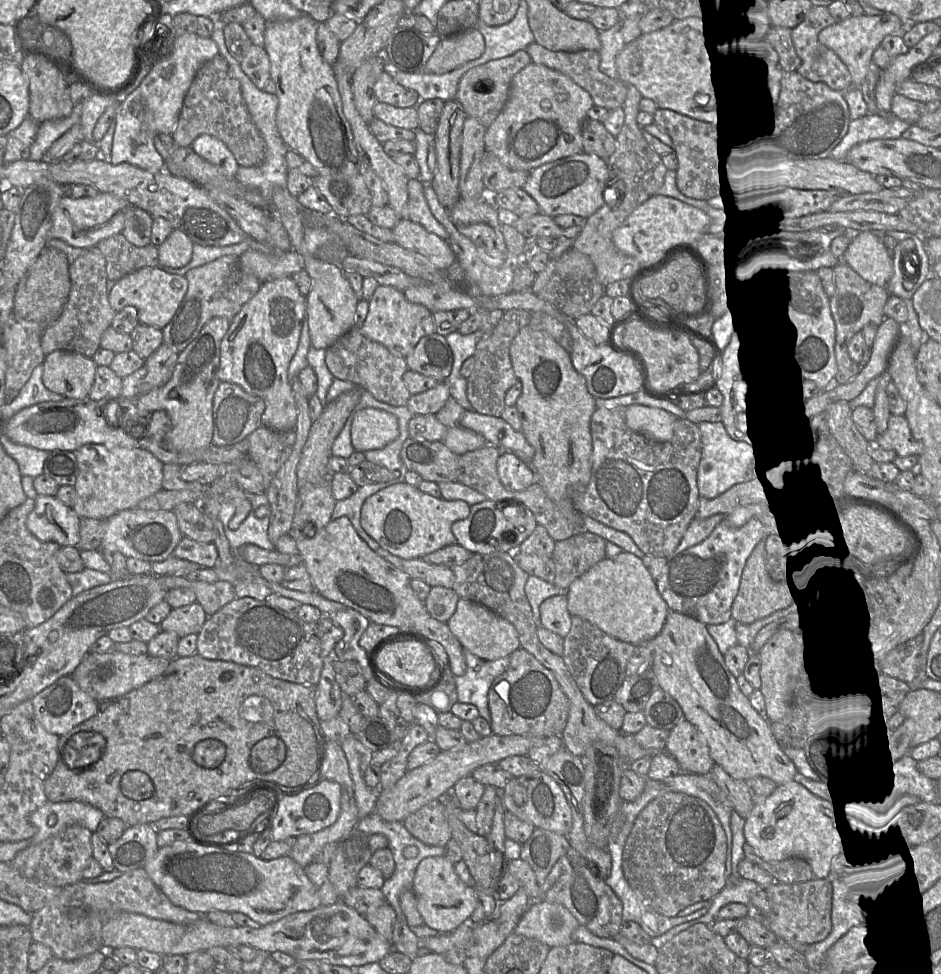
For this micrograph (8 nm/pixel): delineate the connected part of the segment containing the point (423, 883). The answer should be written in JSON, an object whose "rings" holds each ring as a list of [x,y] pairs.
{"rings":[[[445,856],[427,857],[419,863],[413,891],[424,924],[441,933],[451,933],[465,921],[470,921],[470,916],[477,906],[477,887],[466,885],[458,877],[454,864]]]}

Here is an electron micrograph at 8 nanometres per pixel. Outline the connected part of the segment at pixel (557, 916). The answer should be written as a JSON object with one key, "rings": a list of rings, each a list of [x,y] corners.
{"rings":[[[541,899],[531,902],[514,933],[536,939],[553,948],[573,943],[572,933],[579,925],[566,907]]]}

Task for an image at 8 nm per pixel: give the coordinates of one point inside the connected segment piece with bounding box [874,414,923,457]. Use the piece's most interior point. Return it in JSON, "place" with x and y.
{"place":[897,437]}

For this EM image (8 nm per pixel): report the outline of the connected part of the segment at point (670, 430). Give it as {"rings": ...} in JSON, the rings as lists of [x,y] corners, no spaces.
{"rings":[[[643,405],[626,407],[625,420],[627,426],[657,442],[667,442],[674,434],[674,423],[677,417],[661,408]]]}

